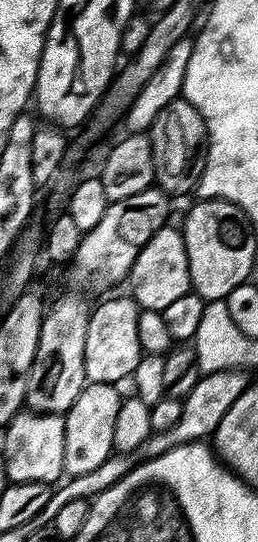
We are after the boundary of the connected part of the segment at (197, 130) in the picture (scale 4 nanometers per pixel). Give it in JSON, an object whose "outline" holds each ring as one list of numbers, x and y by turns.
{"outline":[[179,96,167,103,167,107,159,111,159,115,155,115,147,136,153,148,153,180,156,188,168,193,173,199,183,196,184,193,192,194,203,175,205,156,209,150,209,132,203,115,199,115,197,108,185,100,184,96]]}

